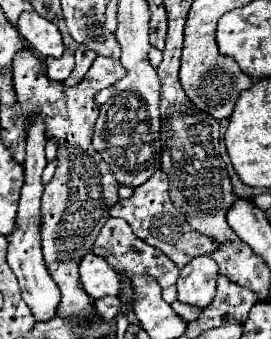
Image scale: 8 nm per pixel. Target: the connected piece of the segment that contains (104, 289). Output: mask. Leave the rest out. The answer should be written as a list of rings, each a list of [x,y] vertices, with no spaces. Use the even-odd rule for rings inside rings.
[[[95,254],[83,256],[79,264],[79,274],[83,288],[91,298],[119,296],[121,292],[121,276],[101,256]]]

